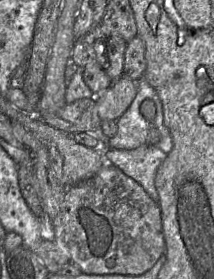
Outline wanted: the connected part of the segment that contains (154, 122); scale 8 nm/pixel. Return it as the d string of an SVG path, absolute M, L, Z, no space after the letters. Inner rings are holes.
M144 77L136 82L136 96L128 109L116 120L117 132L107 140L107 145L102 150L102 154L105 162L115 165L127 176L138 182L149 196L158 203L159 196L155 187L155 176L159 166L172 149L173 142L170 131L164 125L163 107L156 90ZM145 100L150 100L154 103L155 114L152 120L146 119L140 111L140 106ZM152 127L158 129L160 133L160 140L157 145L149 144L147 140L148 130Z

